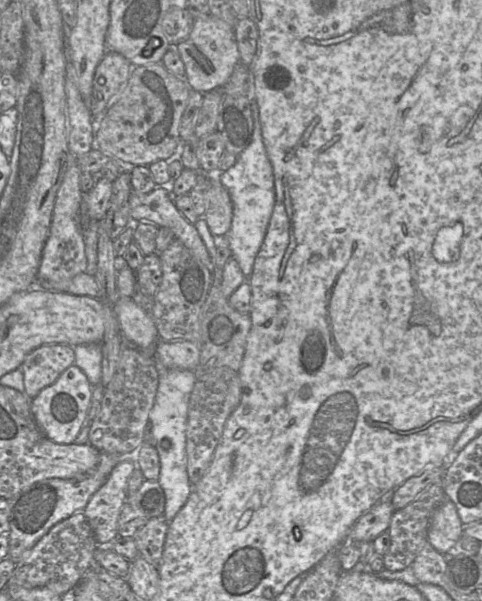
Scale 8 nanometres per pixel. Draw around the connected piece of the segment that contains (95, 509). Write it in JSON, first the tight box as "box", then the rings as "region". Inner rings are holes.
{"box":[82,457,136,546],"region":[[[121,457],[106,482],[91,496],[82,511],[99,546],[110,545],[111,541],[118,536],[118,519],[128,495],[128,480],[136,468],[133,457]]]}

